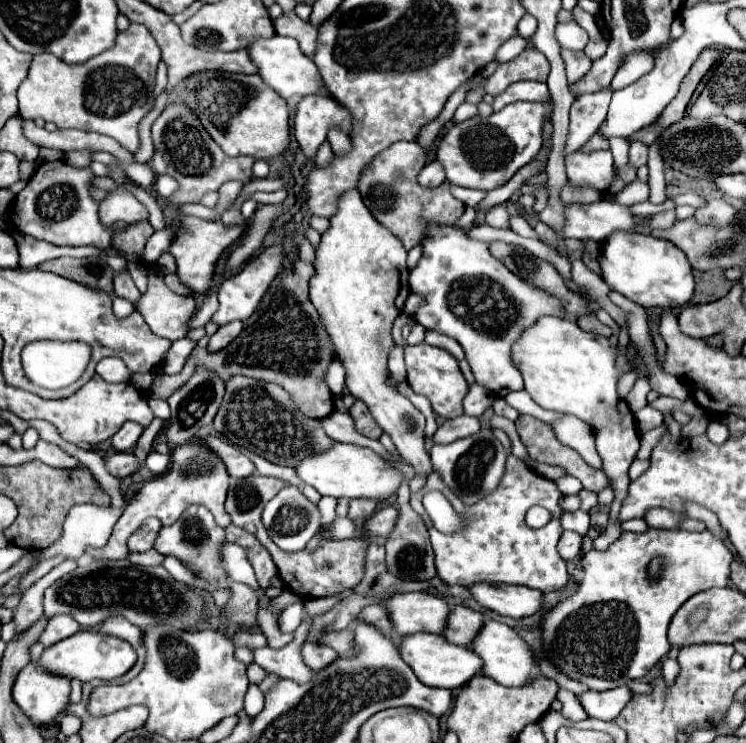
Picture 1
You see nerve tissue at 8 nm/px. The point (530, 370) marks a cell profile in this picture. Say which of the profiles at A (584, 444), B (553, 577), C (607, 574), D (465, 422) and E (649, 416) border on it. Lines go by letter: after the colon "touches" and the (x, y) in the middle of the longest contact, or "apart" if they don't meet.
A: touches (593, 434)
B: apart
C: touches (610, 543)
D: apart
E: touches (636, 424)

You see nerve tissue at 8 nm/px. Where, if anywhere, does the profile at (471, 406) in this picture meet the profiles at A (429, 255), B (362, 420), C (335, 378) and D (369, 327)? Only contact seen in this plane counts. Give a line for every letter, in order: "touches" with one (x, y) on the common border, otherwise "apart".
A: touches (485, 387)
B: apart
C: apart
D: apart

